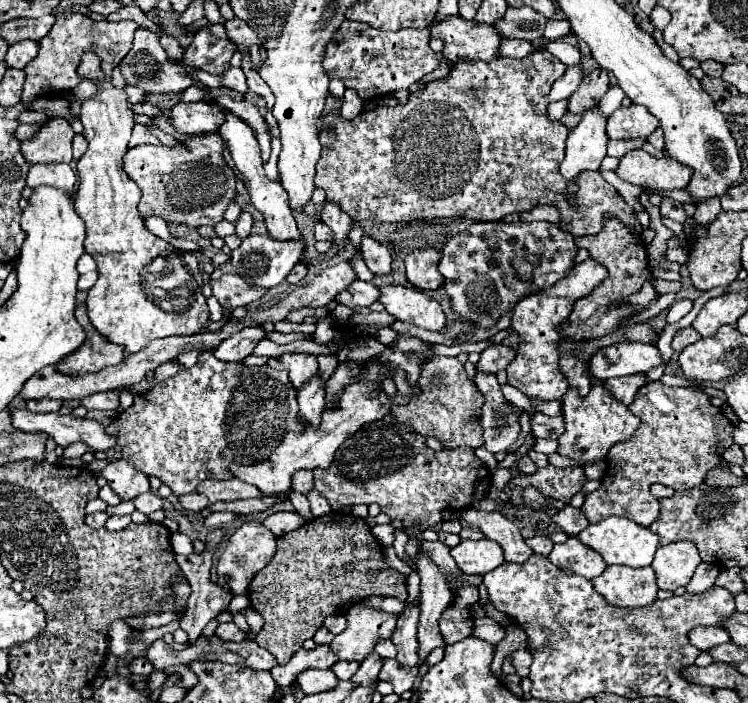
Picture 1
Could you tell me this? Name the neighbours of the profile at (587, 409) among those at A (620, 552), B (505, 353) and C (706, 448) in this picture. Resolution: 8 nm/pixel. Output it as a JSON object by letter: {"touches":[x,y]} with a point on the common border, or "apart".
{"A":"apart","B":"apart","C":{"touches":[633,432]}}

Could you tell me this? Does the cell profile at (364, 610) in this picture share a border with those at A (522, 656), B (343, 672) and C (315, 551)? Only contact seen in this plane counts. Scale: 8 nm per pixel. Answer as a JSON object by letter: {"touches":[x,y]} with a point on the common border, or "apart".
{"A":"apart","B":{"touches":[348,660]},"C":{"touches":[351,606]}}

